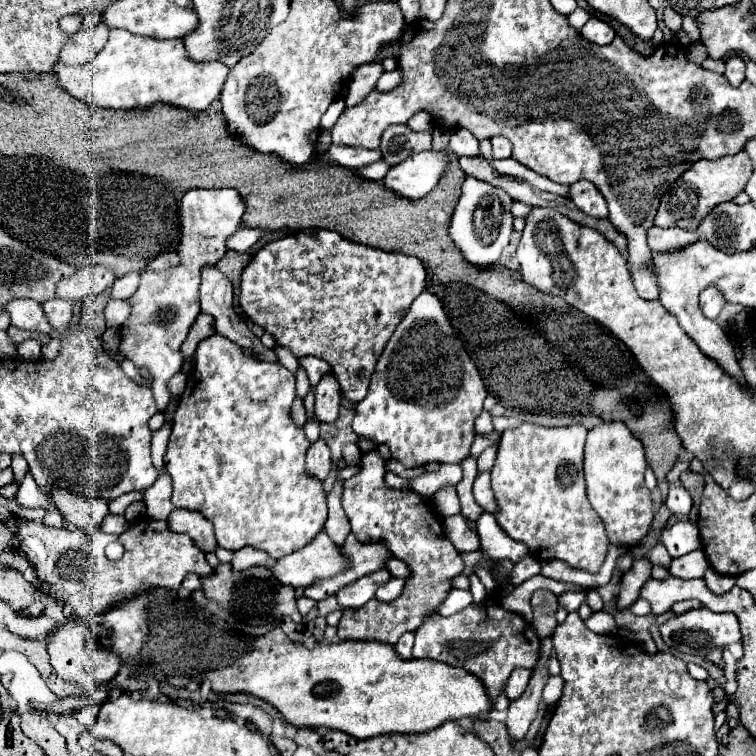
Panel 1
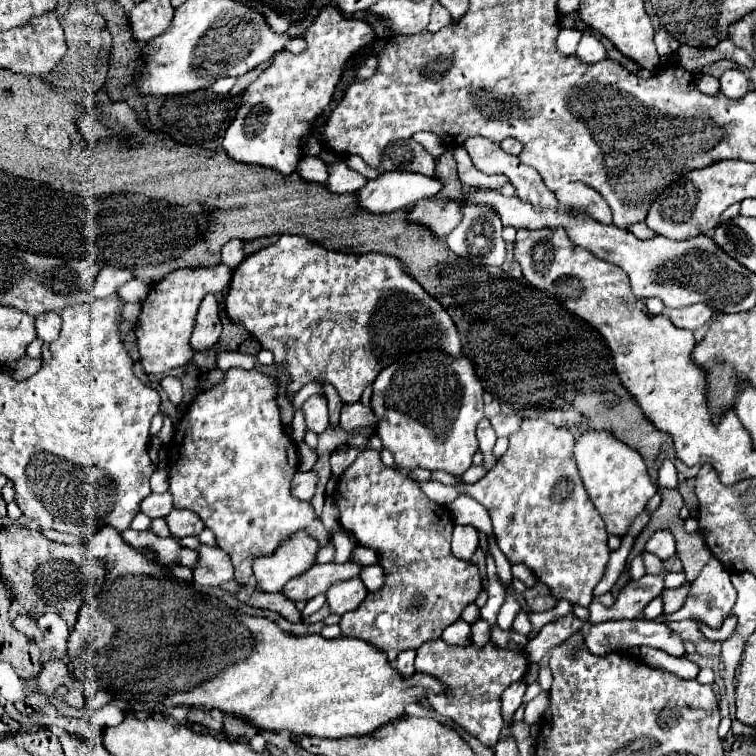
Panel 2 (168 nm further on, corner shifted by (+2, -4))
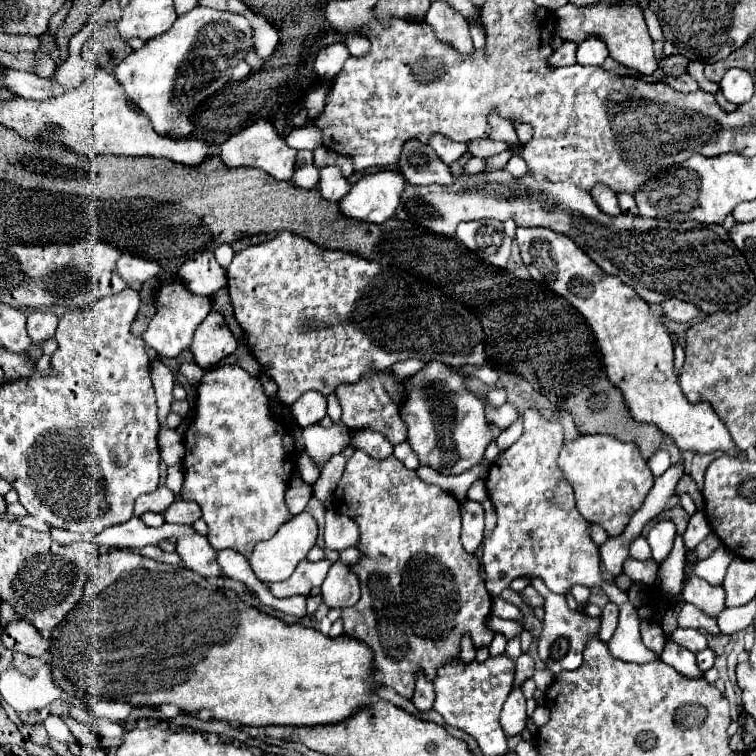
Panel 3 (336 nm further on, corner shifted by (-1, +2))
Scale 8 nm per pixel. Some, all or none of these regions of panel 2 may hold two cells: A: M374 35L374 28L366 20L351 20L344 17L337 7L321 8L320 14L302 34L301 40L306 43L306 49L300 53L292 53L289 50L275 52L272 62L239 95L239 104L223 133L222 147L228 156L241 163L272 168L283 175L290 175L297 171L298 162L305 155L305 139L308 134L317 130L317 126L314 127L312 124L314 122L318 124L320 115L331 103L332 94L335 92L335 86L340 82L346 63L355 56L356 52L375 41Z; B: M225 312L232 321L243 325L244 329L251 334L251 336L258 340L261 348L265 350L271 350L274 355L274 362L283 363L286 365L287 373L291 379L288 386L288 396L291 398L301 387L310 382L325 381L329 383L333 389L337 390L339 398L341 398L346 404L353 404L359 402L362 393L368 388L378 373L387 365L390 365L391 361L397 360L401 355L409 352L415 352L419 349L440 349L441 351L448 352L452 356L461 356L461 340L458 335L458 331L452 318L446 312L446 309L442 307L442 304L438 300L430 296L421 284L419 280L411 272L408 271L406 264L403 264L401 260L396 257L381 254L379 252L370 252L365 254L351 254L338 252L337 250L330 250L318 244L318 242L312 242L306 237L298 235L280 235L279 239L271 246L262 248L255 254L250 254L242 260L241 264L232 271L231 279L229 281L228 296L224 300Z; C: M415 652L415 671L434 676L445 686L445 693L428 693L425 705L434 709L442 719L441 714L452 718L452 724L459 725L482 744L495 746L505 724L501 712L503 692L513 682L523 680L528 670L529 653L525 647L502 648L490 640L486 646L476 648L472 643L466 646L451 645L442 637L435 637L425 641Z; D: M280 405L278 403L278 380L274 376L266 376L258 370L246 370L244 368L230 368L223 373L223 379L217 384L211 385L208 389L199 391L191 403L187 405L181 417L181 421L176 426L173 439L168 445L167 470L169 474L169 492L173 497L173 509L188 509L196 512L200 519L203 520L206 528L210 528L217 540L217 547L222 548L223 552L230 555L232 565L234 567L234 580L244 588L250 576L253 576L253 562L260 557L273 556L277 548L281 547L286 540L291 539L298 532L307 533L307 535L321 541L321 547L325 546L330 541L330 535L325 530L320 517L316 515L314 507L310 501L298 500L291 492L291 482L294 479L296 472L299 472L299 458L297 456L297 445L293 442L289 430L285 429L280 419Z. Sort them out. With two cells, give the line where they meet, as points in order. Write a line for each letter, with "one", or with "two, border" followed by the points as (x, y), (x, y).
A: one
B: one
C: one
D: one

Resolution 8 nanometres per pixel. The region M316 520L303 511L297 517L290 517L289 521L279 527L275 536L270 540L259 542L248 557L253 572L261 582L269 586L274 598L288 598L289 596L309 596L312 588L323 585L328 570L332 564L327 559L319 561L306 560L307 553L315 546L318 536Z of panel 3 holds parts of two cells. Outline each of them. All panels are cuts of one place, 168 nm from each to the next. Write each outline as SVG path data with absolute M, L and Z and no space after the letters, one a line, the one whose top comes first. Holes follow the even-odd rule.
M303 511L297 517L290 517L289 521L279 527L273 538L259 542L249 555L248 562L256 577L267 585L288 580L299 562L306 560L307 553L315 546L318 538L317 528L317 522L309 512Z
M327 559L319 561L303 560L299 562L293 574L284 580L284 582L276 582L269 586L269 591L274 598L288 598L289 596L309 596L312 588L323 585L328 570L332 564Z

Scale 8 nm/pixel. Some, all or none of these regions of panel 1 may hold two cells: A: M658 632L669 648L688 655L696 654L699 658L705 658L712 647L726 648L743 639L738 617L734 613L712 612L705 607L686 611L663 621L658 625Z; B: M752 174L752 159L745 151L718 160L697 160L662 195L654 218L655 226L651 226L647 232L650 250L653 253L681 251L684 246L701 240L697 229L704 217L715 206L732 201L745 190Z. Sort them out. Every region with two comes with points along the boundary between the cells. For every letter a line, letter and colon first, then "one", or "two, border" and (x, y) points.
A: one
B: two, border (655, 225), (659, 227), (676, 226), (684, 230), (696, 231)

